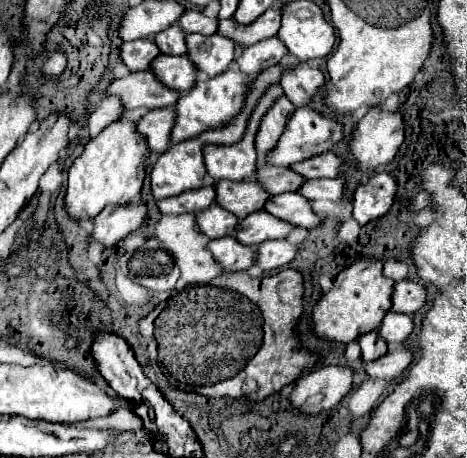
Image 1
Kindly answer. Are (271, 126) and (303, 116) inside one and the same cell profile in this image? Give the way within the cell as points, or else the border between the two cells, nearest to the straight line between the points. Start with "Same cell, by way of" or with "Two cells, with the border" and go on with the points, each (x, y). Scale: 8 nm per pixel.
Two cells, with the border (264, 162), (265, 156), (273, 149), (273, 146), (280, 138), (281, 132), (284, 132), (285, 124), (288, 122), (289, 116), (292, 116), (295, 108)

